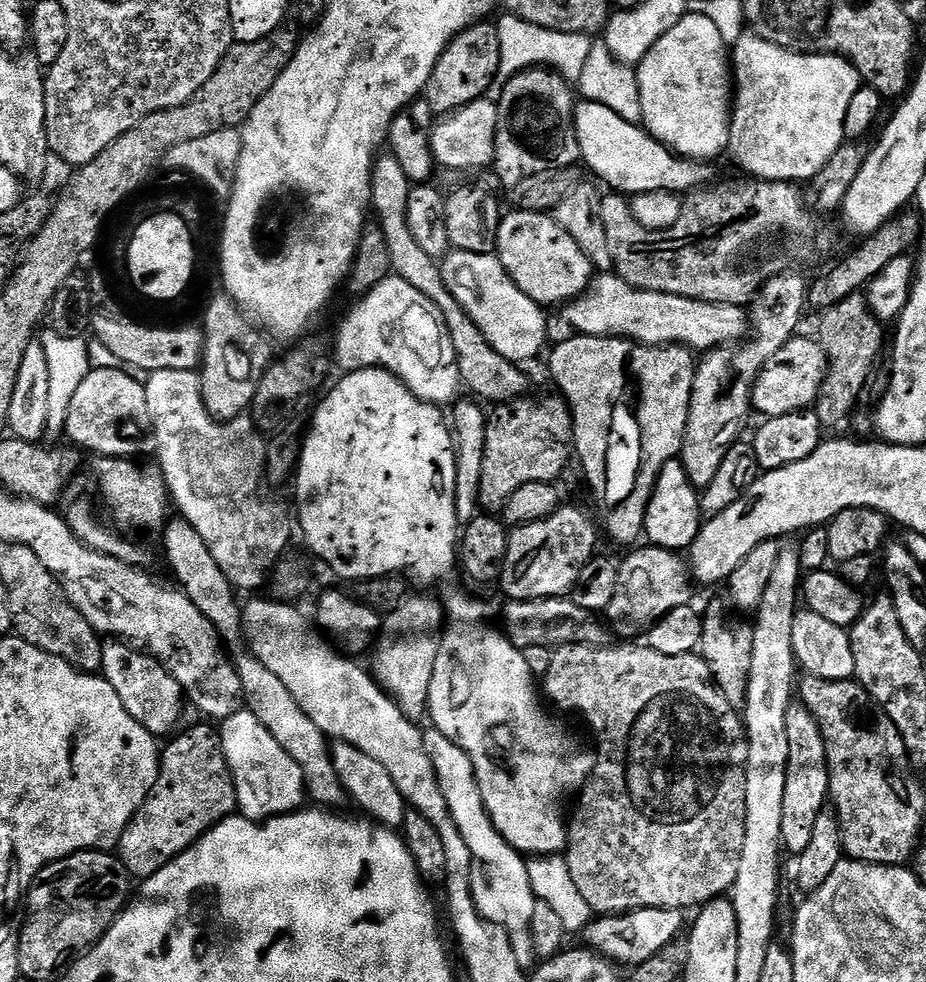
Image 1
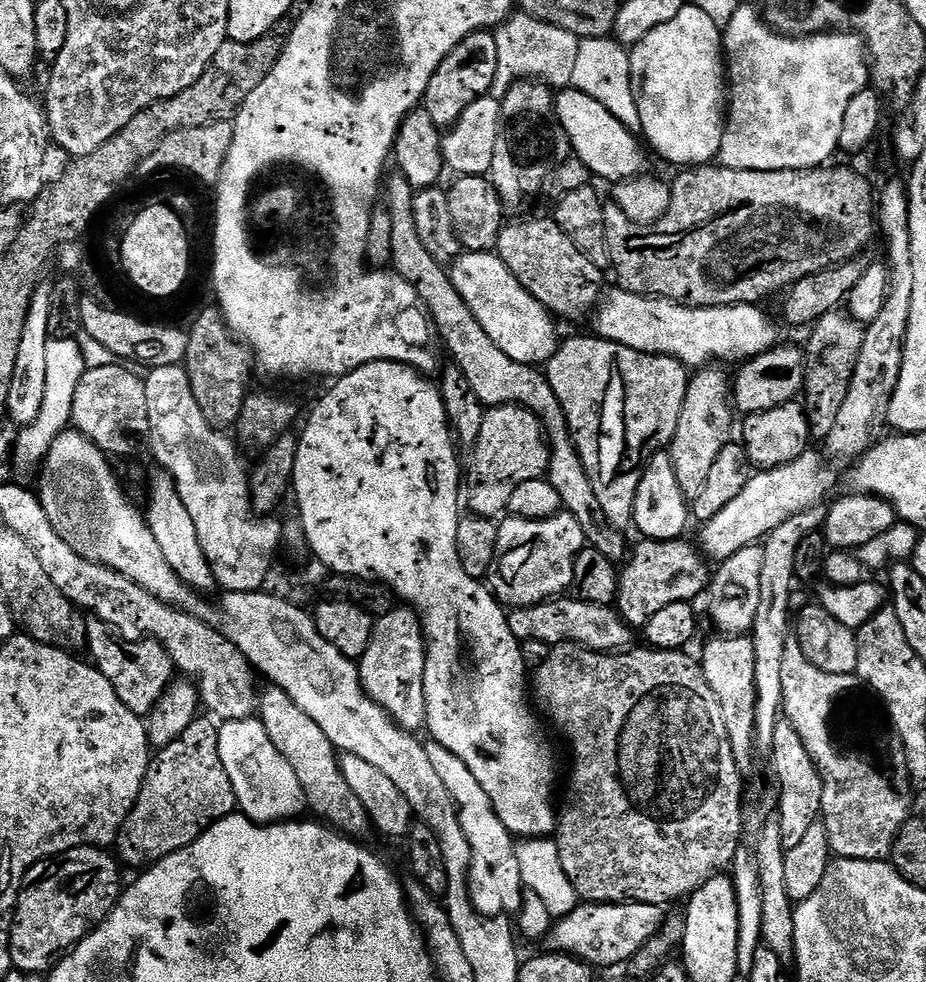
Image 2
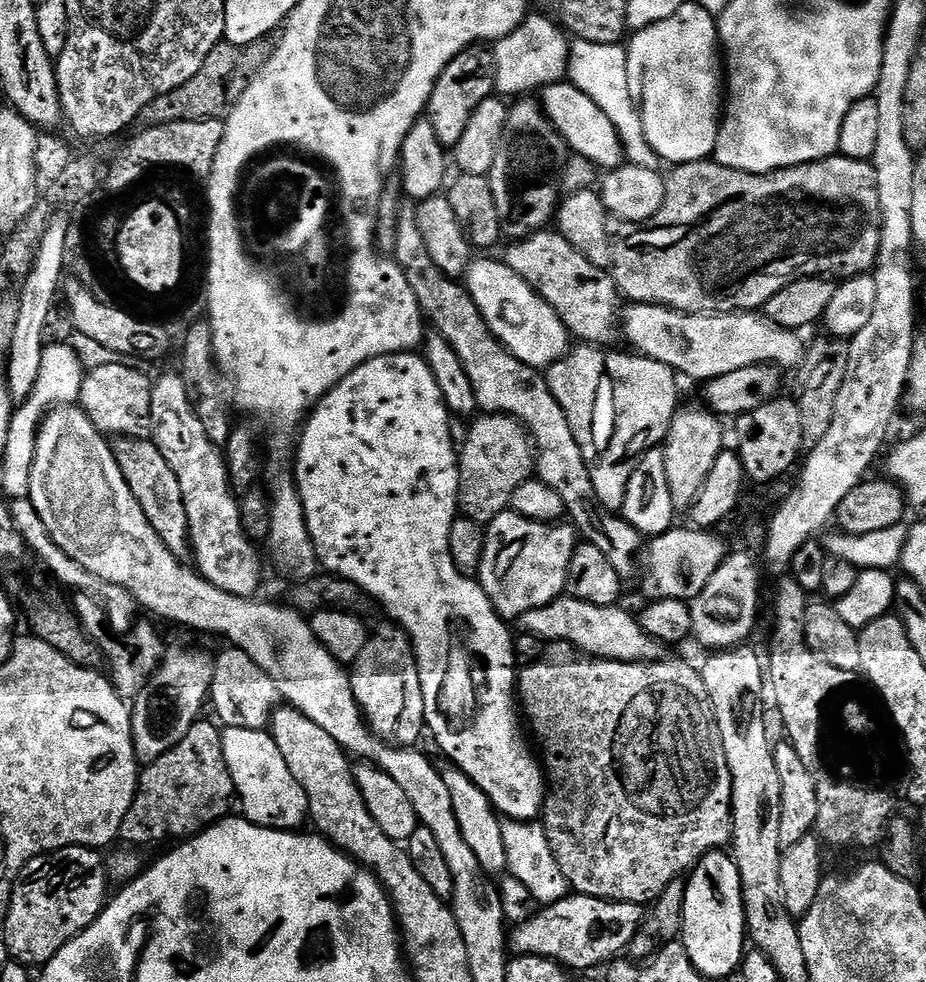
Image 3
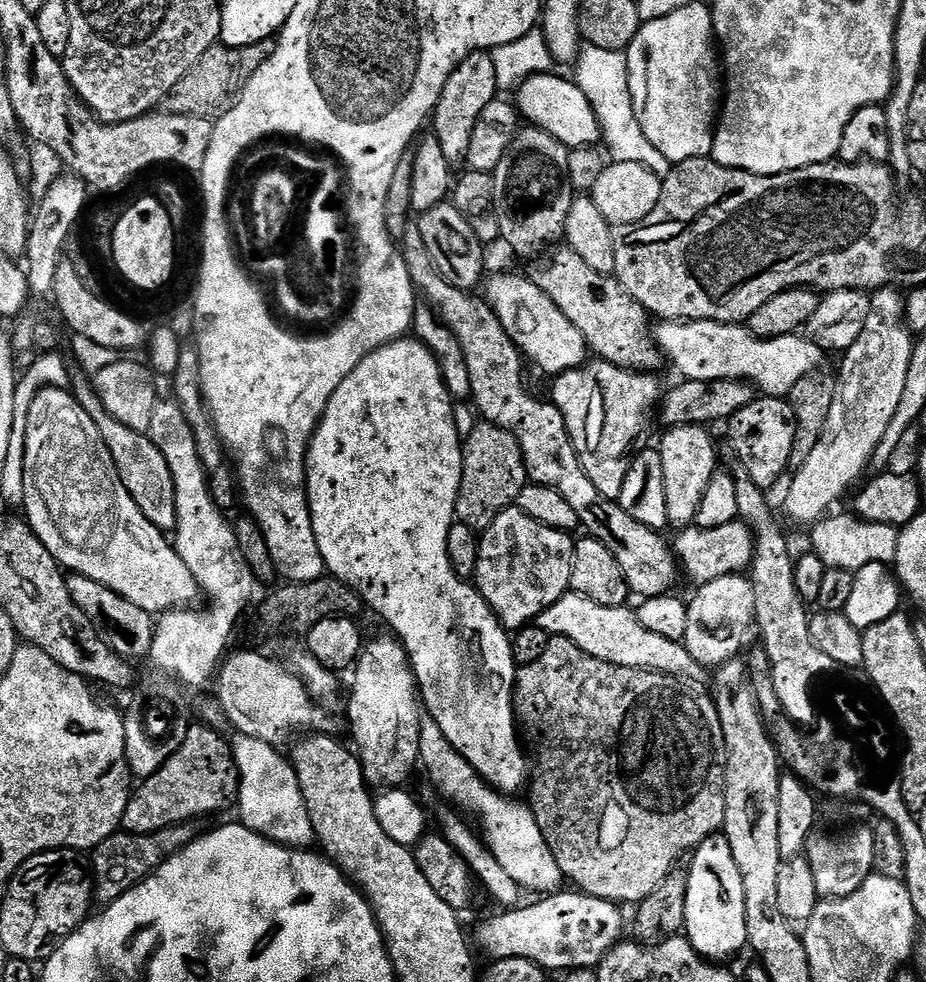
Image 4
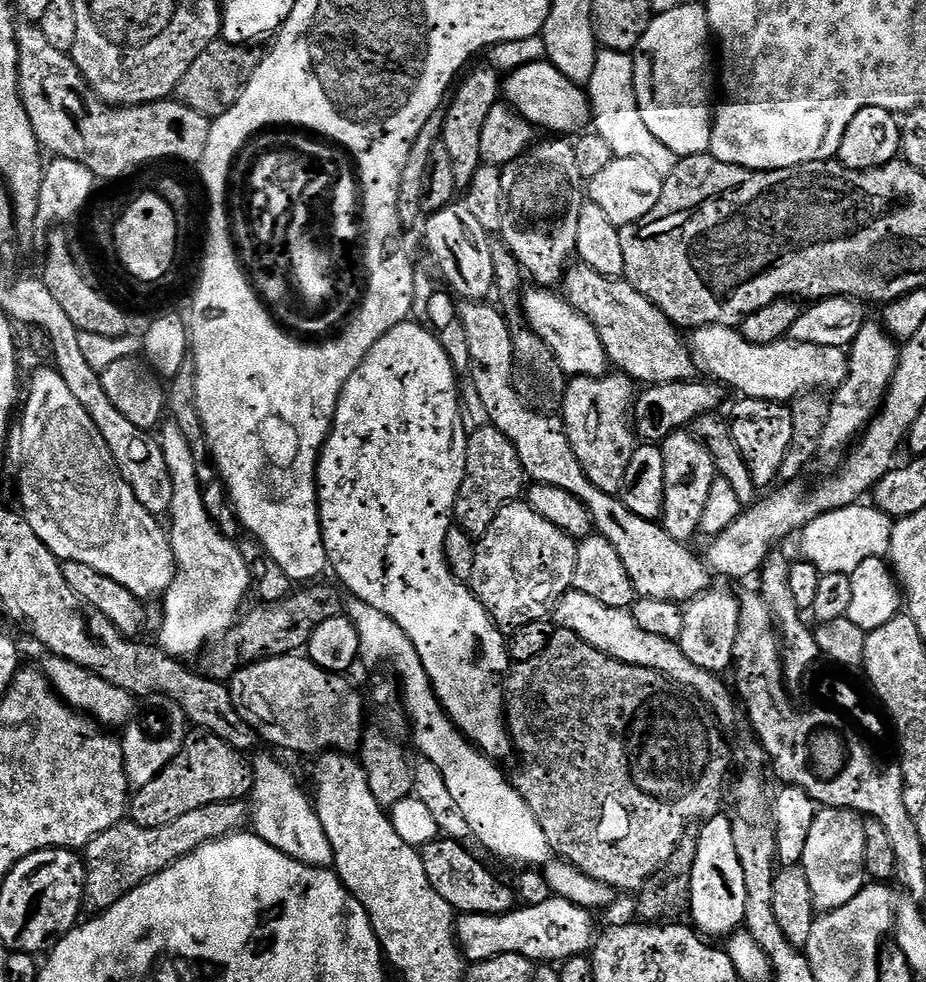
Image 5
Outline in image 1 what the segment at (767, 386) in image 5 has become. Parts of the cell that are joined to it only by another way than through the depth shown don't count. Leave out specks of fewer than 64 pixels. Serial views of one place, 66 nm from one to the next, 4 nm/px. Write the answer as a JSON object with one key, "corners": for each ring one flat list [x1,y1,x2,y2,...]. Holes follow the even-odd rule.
{"corners":[[615,274,597,275,576,299,567,301,563,308,565,322,582,336,623,336,639,344,678,344,693,350,731,345,745,335,750,324,749,313,739,304,711,304,642,290,630,286,630,282]]}

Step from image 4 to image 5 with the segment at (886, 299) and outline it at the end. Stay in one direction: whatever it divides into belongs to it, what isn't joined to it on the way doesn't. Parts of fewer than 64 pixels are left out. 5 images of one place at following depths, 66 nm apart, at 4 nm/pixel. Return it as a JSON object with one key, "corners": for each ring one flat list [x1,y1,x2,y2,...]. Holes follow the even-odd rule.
{"corners":[[865,322,850,345,846,378,830,396,826,428,822,430,820,439,821,457,832,456,840,451,843,453,872,423,873,416,879,412,884,397,888,395,888,387,896,373,897,359,897,341,885,332,883,323]]}

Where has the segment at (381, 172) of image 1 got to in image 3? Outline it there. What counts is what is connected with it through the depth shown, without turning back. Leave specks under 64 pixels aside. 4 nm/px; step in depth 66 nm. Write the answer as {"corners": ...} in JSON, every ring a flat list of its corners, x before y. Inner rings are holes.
{"corners":[[415,203,400,205,394,259,402,274,406,274,406,282,410,282,410,290,414,290,414,298,418,298,427,323,440,332,461,359,477,396,477,409,484,414,497,412,512,416,527,428,536,453,535,475,562,498,567,519,577,533,587,543,598,546,622,578,629,578,635,572,637,575,638,557,642,552,639,530,630,526,623,515,608,511,596,501,592,475,586,470,578,442,574,442,574,430,570,430,570,422,566,422,566,410,558,406,558,398,554,398,547,379,537,369,524,365,496,340,465,285,438,270,434,258,430,258,426,238,422,238,422,230,418,230]]}

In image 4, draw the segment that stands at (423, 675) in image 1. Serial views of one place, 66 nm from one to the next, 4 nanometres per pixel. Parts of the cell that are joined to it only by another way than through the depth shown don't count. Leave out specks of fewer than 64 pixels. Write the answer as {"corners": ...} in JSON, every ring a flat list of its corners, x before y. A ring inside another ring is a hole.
{"corners":[[380,636,363,645,360,659,350,672,352,693,348,696,351,743,364,768,364,779,376,790,407,785,408,775,420,759,422,701,416,676,412,673,412,664,403,643,388,636]]}

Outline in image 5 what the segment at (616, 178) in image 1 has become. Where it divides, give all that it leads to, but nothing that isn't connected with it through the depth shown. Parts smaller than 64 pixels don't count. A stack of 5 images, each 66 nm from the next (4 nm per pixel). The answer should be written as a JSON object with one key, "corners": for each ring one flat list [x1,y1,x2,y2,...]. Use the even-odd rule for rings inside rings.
{"corners":[[544,58,509,71,502,80,502,96,529,125,549,128,552,134,568,134,564,132,572,132,584,123,587,125,590,120,589,99,585,89,568,81]]}

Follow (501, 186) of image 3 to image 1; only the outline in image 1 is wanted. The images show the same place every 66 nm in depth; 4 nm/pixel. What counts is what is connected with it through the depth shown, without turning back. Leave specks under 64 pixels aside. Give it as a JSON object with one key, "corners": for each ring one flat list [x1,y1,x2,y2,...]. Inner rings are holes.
{"corners":[[539,66,526,69,502,84,500,99,495,101,498,110,496,127,496,176,508,190,516,187,524,178,533,178,542,171,552,171,569,167,580,160,580,147,576,137,577,97,572,97,574,88,551,68]]}

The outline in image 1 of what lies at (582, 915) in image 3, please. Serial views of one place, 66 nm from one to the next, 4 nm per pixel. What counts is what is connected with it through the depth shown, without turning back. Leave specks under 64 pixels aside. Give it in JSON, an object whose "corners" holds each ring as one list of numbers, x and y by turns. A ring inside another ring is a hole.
{"corners":[[633,908,631,912,621,912,619,916,600,916,583,929,583,943,597,955,617,965,635,966,654,958,662,946,685,931,684,916,679,908]]}

